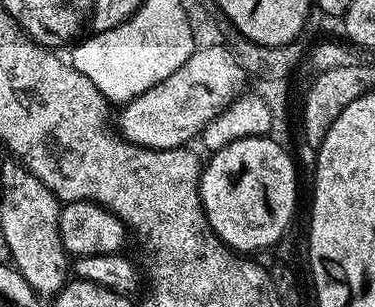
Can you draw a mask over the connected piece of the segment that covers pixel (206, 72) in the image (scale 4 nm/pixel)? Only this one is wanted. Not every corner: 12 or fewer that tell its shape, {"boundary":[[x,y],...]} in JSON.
{"boundary":[[232,47],[195,48],[121,112],[138,148],[179,148],[242,93]]}

